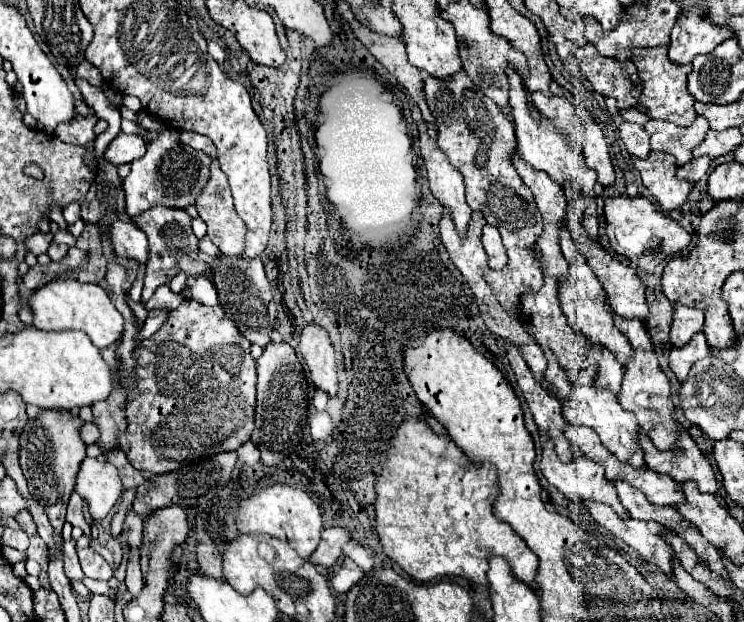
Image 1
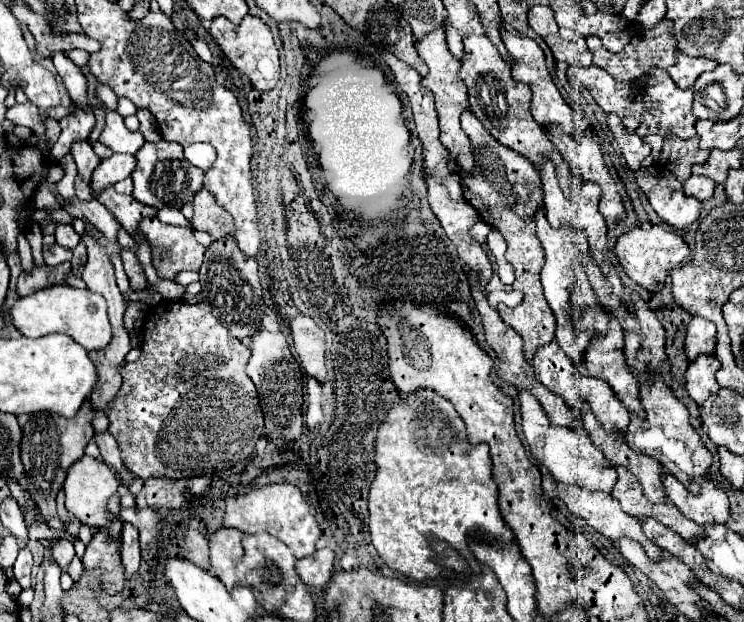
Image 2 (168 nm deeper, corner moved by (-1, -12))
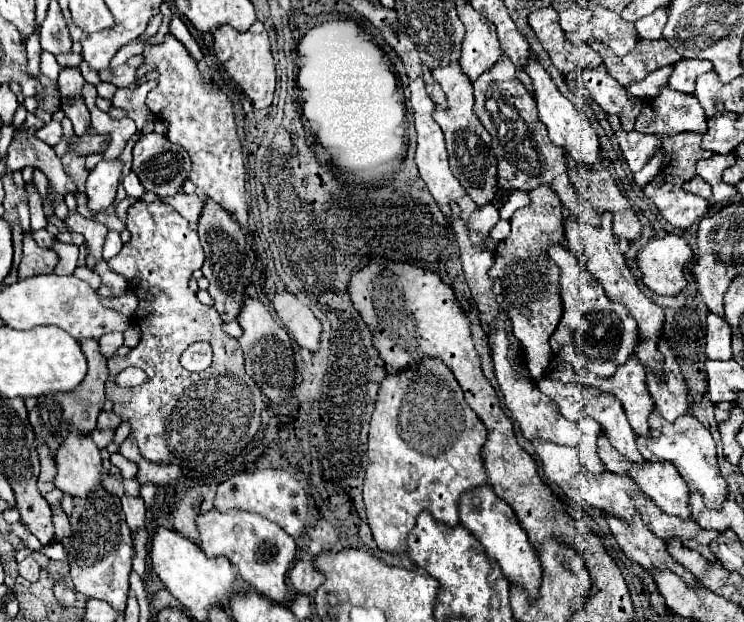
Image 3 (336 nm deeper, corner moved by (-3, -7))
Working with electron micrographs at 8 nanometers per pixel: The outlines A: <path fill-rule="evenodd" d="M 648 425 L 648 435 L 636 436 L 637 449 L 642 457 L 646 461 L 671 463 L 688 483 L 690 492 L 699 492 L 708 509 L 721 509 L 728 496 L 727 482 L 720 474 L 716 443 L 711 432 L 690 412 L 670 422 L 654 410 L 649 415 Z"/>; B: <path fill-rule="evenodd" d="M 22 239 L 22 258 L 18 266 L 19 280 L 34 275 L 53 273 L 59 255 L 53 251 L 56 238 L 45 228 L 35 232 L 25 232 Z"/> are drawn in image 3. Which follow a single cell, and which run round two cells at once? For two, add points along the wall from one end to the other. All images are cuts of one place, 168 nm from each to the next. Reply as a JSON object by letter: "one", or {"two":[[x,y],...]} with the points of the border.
{"A":"one","B":{"two":[[31,232],[32,238],[40,246],[51,248]]}}

